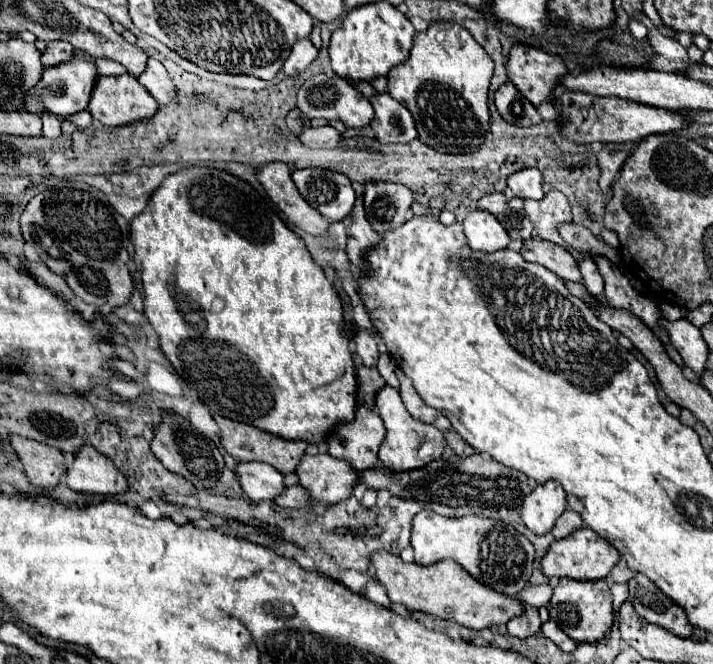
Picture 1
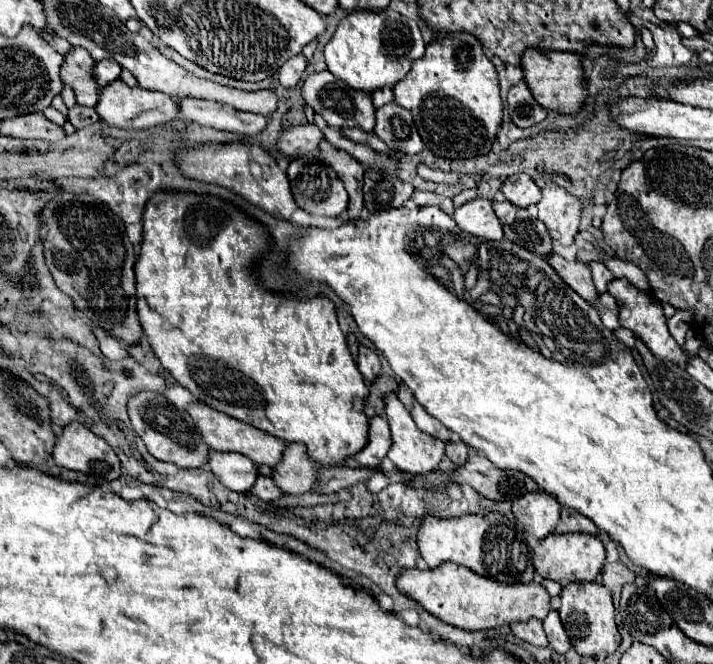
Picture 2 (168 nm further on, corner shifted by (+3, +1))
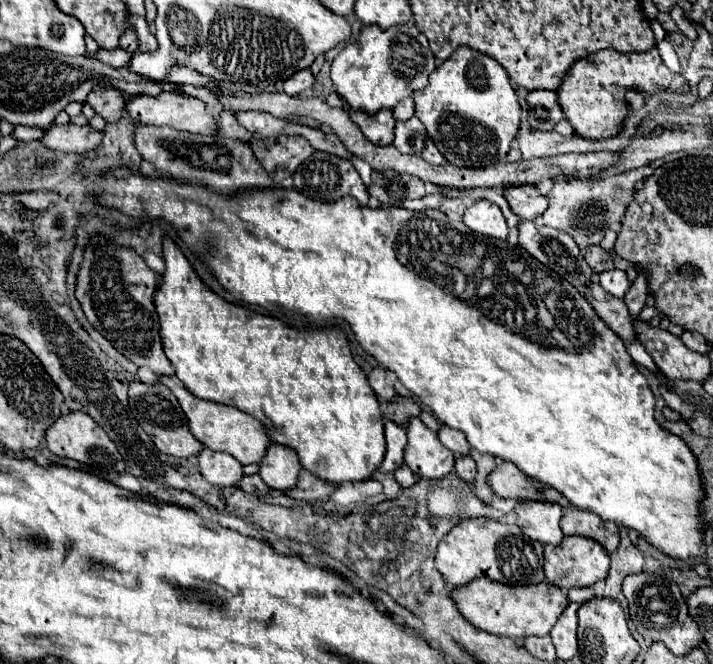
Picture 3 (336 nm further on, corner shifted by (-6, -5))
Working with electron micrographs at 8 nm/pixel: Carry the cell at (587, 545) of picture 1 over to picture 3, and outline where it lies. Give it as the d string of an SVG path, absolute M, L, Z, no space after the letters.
M565 536L559 546L545 544L545 576L549 584L557 588L569 590L573 586L593 586L599 580L605 580L609 572L609 556L595 544L595 540L587 540L583 536Z

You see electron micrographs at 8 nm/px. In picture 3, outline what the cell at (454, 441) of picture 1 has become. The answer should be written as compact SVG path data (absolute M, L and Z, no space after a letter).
M461 456L461 458L457 458L457 462L455 462L455 472L457 472L457 476L459 476L463 482L473 484L473 480L475 480L475 460L473 460L471 456Z

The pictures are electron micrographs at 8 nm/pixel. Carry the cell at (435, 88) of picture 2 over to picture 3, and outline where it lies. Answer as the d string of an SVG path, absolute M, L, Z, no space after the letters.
M457 48L449 60L445 60L439 68L435 68L429 86L415 92L413 100L415 100L415 116L425 124L439 152L447 158L449 164L455 166L483 168L487 164L503 162L519 130L521 106L517 102L517 94L511 86L507 72L489 56L483 56L471 48Z

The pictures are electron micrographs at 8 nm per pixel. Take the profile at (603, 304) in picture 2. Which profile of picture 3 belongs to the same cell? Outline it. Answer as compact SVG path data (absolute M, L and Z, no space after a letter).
M639 274L635 278L635 282L631 284L631 288L629 288L629 292L625 294L623 300L625 300L629 312L633 316L637 316L643 310L643 306L645 306L645 298L647 298L647 280Z

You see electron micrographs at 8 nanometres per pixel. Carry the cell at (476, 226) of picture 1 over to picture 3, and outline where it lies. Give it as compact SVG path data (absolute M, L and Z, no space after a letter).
M479 200L465 210L463 222L479 234L493 238L507 238L507 224L497 204L489 200Z

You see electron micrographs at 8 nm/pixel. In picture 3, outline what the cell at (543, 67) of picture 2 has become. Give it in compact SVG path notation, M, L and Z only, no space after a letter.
M657 46L651 48L645 54L633 52L633 54L619 54L615 50L599 50L591 54L589 58L579 60L573 68L569 68L567 76L563 78L563 86L557 90L559 104L565 112L565 118L575 128L577 136L601 140L617 136L623 130L629 102L625 98L627 90L643 92L643 94L657 94L661 90L673 90L673 92L689 92L689 84L681 74L671 72L663 64Z

